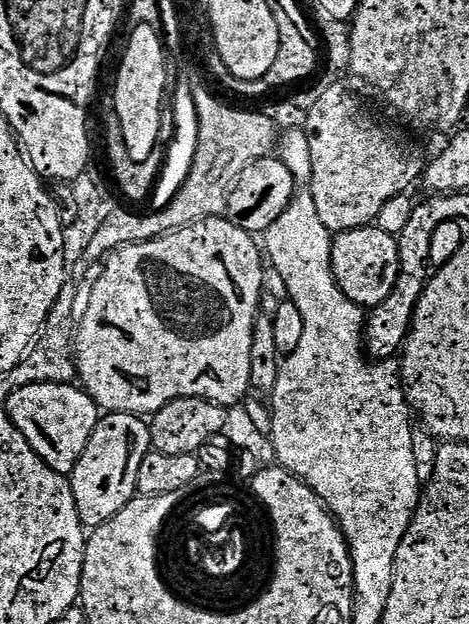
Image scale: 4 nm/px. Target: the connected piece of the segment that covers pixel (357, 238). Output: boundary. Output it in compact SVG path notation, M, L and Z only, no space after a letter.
M378 225L342 230L333 236L334 247L329 248L334 279L347 297L362 309L380 305L400 283L398 278L398 240L381 230Z

